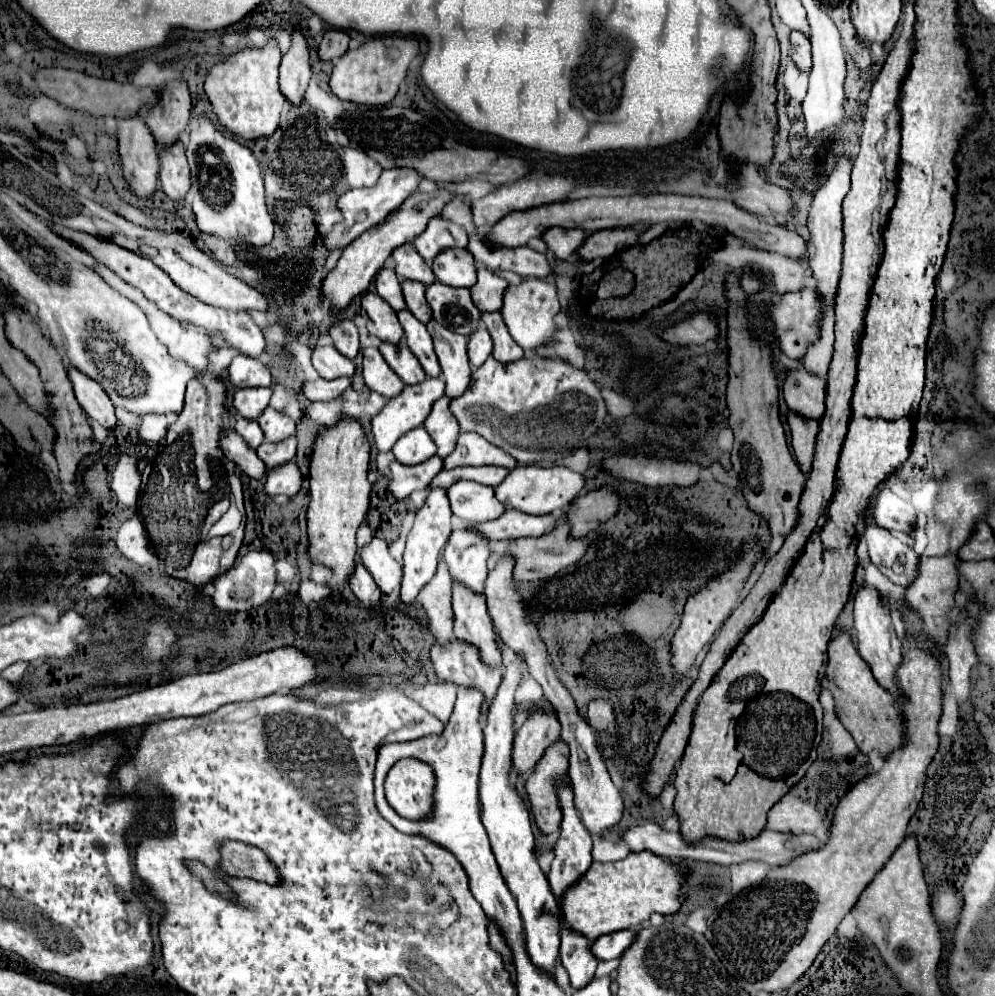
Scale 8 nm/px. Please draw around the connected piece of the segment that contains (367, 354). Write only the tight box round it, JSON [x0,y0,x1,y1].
[364,347,404,397]

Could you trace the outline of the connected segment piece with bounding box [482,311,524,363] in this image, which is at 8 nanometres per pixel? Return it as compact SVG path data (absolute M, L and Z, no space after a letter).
M498 311L496 313L482 313L482 319L486 323L486 329L490 331L492 341L494 341L492 357L496 361L512 363L512 361L518 361L524 357L524 349L518 343L514 343L514 339L510 337L510 333L504 325L504 319Z

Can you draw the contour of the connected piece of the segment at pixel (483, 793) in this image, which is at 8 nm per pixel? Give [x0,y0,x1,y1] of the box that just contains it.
[480,657,560,977]

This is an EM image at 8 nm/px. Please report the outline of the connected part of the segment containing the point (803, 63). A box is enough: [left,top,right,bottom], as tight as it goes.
[790,31,812,73]

